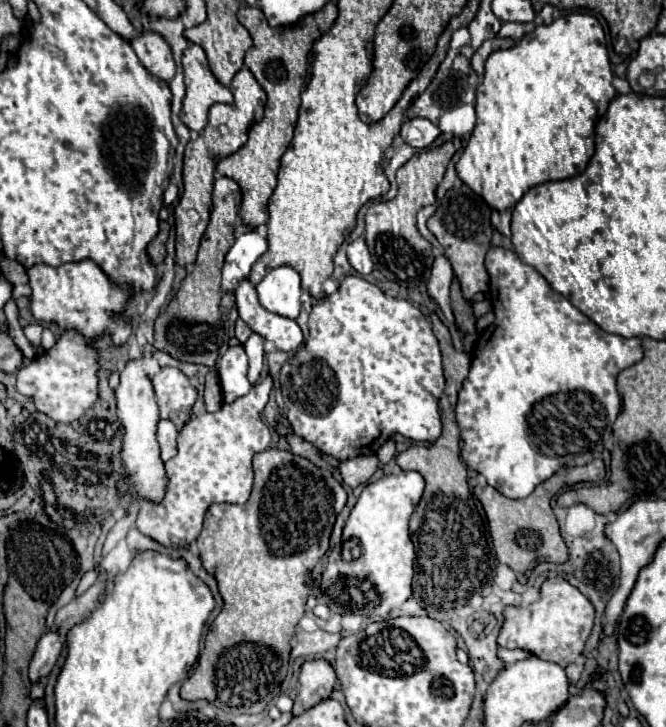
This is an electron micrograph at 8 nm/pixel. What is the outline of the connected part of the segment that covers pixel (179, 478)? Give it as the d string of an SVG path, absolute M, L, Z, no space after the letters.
M266 378L264 382L256 384L250 390L250 394L238 398L238 402L224 404L214 414L206 412L200 416L192 416L182 426L182 430L178 432L178 454L164 464L164 470L168 476L164 498L160 502L144 502L138 512L136 528L144 536L156 540L158 544L166 548L188 548L192 542L196 542L202 530L202 524L204 524L204 516L212 504L220 504L220 502L244 504L248 500L250 490L252 490L252 456L256 452L266 450L270 444L270 430L260 418L260 412L264 410L268 402L270 388L272 388L272 380Z

